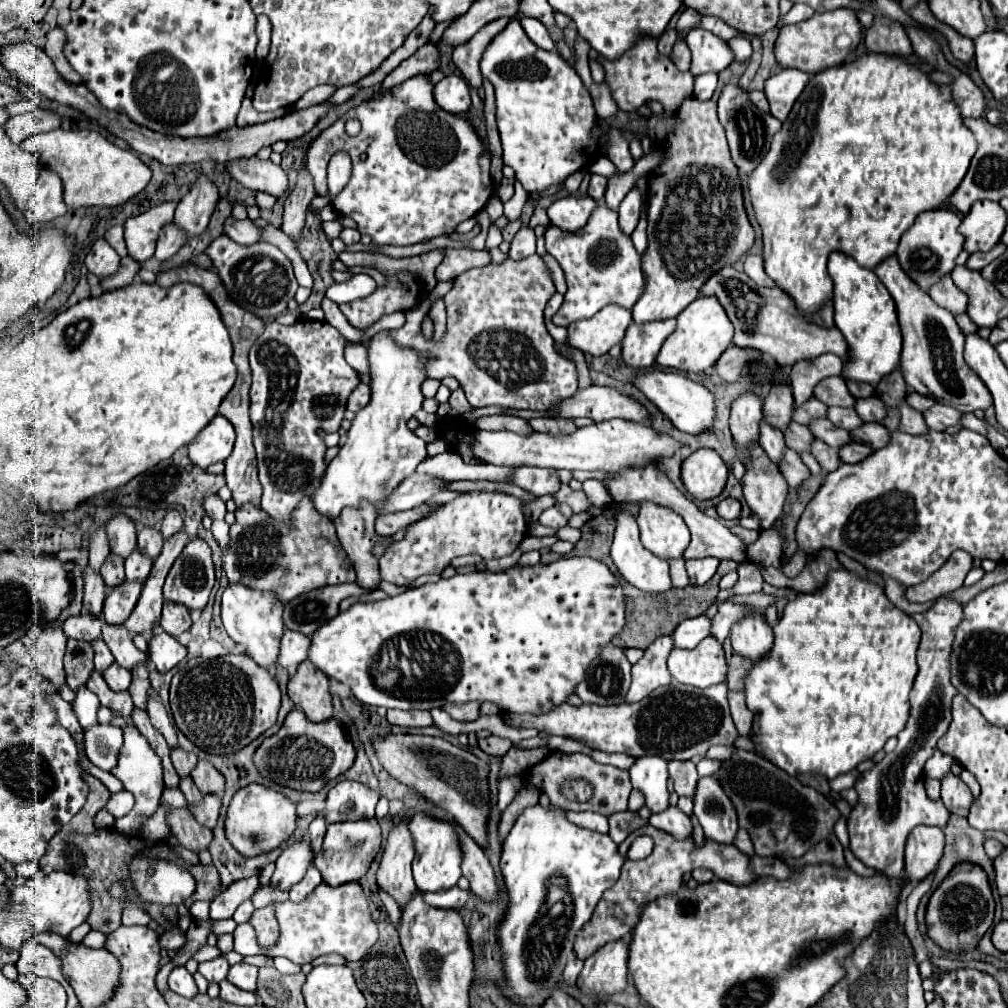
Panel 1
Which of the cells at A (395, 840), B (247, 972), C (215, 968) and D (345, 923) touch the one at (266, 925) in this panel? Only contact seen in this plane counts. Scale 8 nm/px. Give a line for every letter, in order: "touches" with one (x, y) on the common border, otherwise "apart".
A: apart
B: apart
C: apart
D: touches (278, 926)

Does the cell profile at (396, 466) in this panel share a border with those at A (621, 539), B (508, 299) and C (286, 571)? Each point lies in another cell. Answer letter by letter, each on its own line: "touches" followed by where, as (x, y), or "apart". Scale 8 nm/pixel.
A: apart
B: touches (411, 349)
C: touches (318, 511)

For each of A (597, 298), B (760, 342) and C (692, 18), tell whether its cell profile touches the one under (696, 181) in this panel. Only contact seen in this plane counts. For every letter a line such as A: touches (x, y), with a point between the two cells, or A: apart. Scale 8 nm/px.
A: touches (644, 282)
B: touches (710, 277)
C: apart

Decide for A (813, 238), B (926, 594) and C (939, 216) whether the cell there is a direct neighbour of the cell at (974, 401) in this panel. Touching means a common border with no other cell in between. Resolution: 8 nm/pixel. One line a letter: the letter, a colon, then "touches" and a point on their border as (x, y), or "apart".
A: touches (884, 260)
B: apart
C: touches (909, 276)

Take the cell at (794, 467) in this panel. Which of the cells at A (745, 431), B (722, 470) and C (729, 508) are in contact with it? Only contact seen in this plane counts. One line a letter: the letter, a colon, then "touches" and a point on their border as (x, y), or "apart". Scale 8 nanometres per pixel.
A: apart
B: apart
C: apart

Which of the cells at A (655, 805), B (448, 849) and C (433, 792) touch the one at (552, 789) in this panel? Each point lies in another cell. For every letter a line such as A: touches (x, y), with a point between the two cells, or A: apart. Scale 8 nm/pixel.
A: touches (629, 779)
B: apart
C: apart

